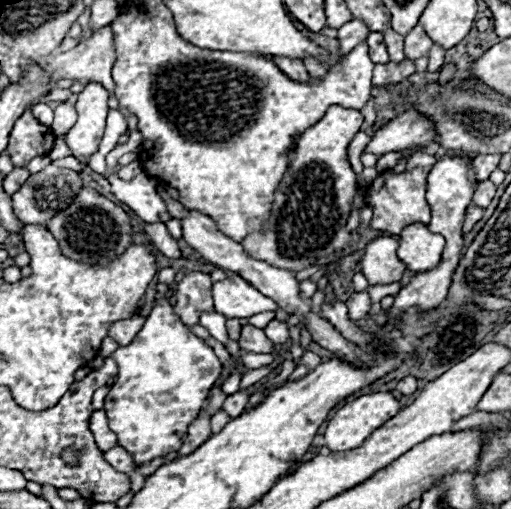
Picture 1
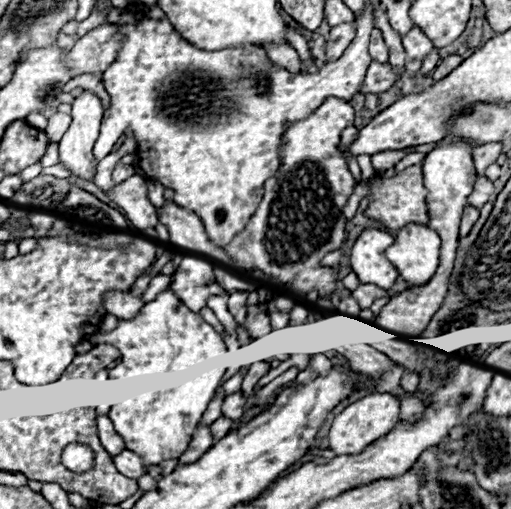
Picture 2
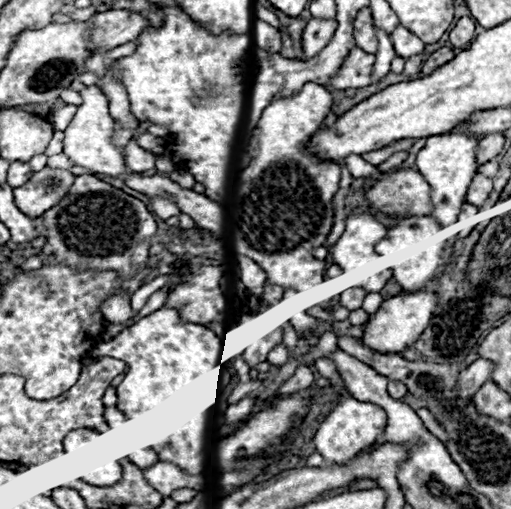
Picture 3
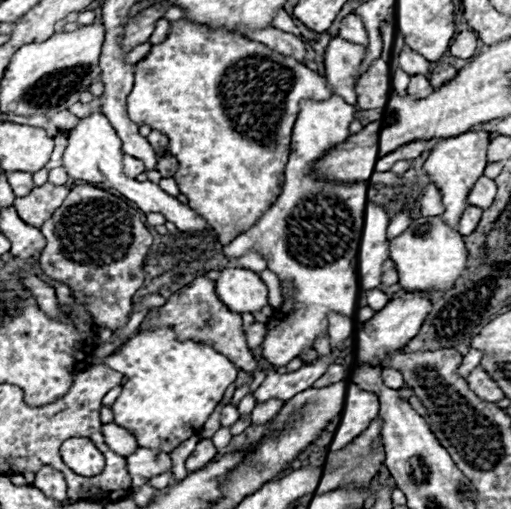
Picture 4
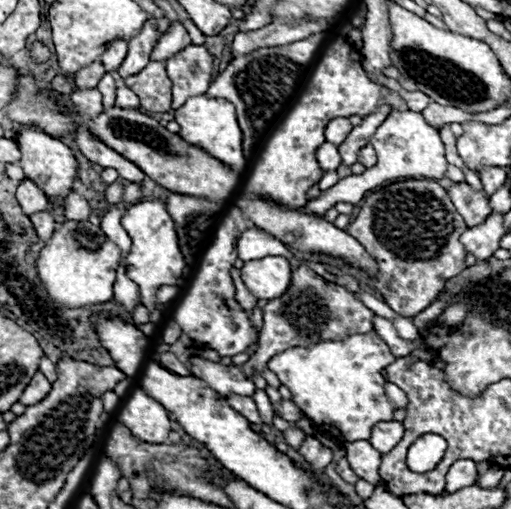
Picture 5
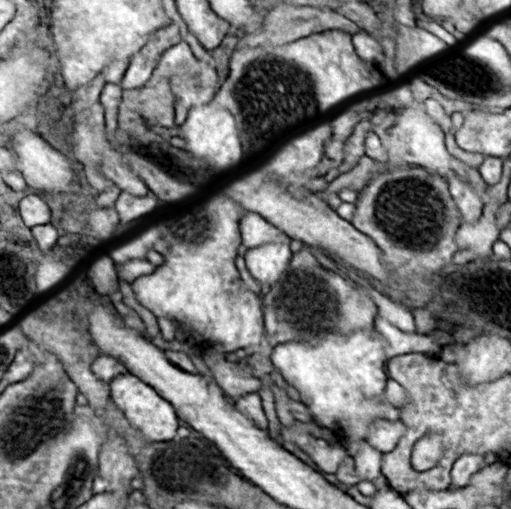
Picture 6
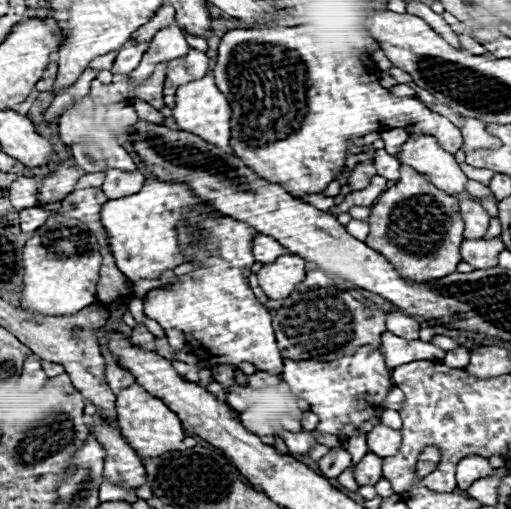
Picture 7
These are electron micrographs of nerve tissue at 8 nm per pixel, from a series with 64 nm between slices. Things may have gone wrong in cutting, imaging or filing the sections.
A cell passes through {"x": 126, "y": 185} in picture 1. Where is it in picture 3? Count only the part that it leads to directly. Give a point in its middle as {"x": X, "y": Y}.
{"x": 165, "y": 209}

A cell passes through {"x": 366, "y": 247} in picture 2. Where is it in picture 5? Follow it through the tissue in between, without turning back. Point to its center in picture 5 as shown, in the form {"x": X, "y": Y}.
{"x": 157, "y": 259}

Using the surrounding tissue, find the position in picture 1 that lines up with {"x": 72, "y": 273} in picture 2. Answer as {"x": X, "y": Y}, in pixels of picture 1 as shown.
{"x": 71, "y": 298}

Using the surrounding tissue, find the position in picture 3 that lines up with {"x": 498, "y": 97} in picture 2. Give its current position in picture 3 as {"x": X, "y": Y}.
{"x": 489, "y": 93}

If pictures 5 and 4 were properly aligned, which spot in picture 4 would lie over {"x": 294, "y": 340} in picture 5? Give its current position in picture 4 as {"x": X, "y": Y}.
{"x": 217, "y": 348}

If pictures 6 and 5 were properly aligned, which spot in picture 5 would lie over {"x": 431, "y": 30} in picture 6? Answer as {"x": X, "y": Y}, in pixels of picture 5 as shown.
{"x": 400, "y": 3}

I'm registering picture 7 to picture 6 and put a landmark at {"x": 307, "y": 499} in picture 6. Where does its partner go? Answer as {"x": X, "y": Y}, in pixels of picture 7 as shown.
{"x": 309, "y": 503}

